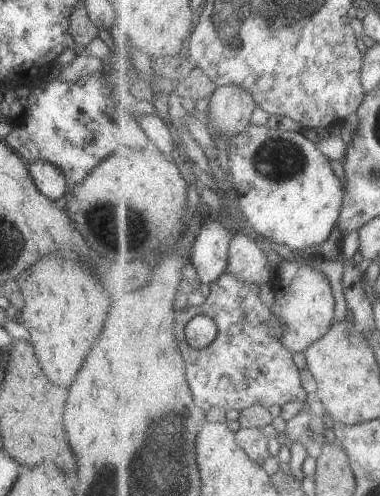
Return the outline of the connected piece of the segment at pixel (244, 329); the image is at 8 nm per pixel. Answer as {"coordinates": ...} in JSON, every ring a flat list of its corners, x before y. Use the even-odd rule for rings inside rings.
{"coordinates":[[230,272,211,284,210,296,203,305,187,306,186,309,177,311,178,340,181,351,186,356,189,383,197,403,202,404,206,412,210,412,216,406,220,406,224,411,236,409,239,412,254,405,270,408,278,404,284,408,294,401,306,403,310,400,311,395,302,382,302,370,294,362,294,353,284,344,282,338,274,338,270,333,268,320,272,318,272,313,274,314,273,309,266,306,266,302,260,296,260,285,250,284],[198,315,211,316,219,324,218,340,205,349,194,348,188,342,187,326]]}

